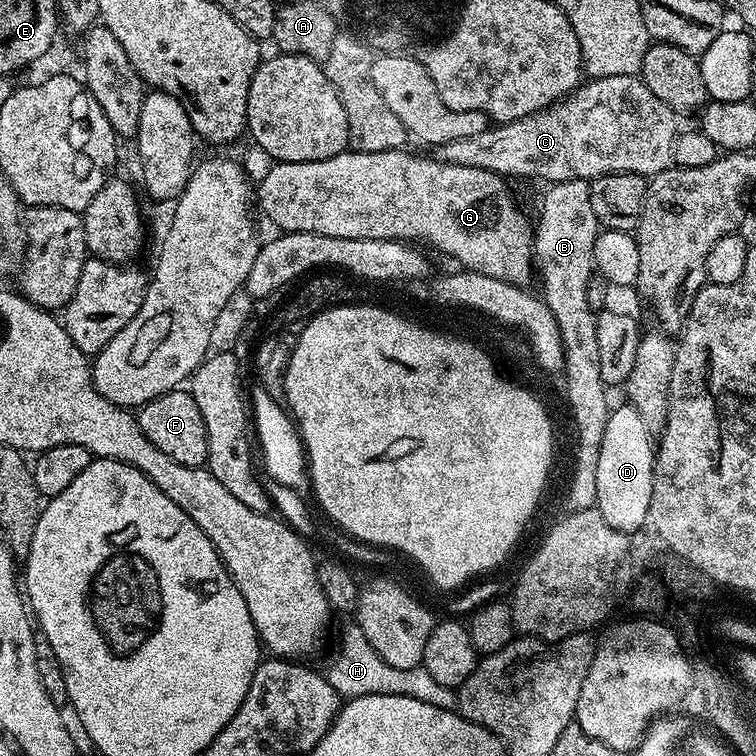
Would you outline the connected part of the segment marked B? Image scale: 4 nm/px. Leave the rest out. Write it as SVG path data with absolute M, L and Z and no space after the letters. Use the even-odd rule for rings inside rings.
M586 180L549 183L544 205L540 208L540 221L534 224L534 264L538 269L539 291L545 306L558 322L563 341L568 341L569 392L572 404L575 404L576 422L580 423L580 432L583 432L579 471L567 503L573 511L595 507L599 451L610 411L608 396L604 393L602 366L598 366L597 313L593 312L590 302L586 302L586 286L594 275L594 242L596 233L601 231L590 206L588 185Z

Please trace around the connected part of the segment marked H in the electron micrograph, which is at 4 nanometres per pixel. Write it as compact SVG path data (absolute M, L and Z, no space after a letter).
M352 622L350 626L340 636L340 645L336 648L336 653L332 656L332 661L326 669L326 677L330 686L342 698L354 696L365 696L366 694L394 694L396 697L408 697L417 699L430 706L437 706L439 709L454 710L458 704L458 694L453 688L441 686L434 681L430 672L423 665L410 667L405 670L390 666L390 662L382 662L366 642L366 634L362 634L359 624Z

